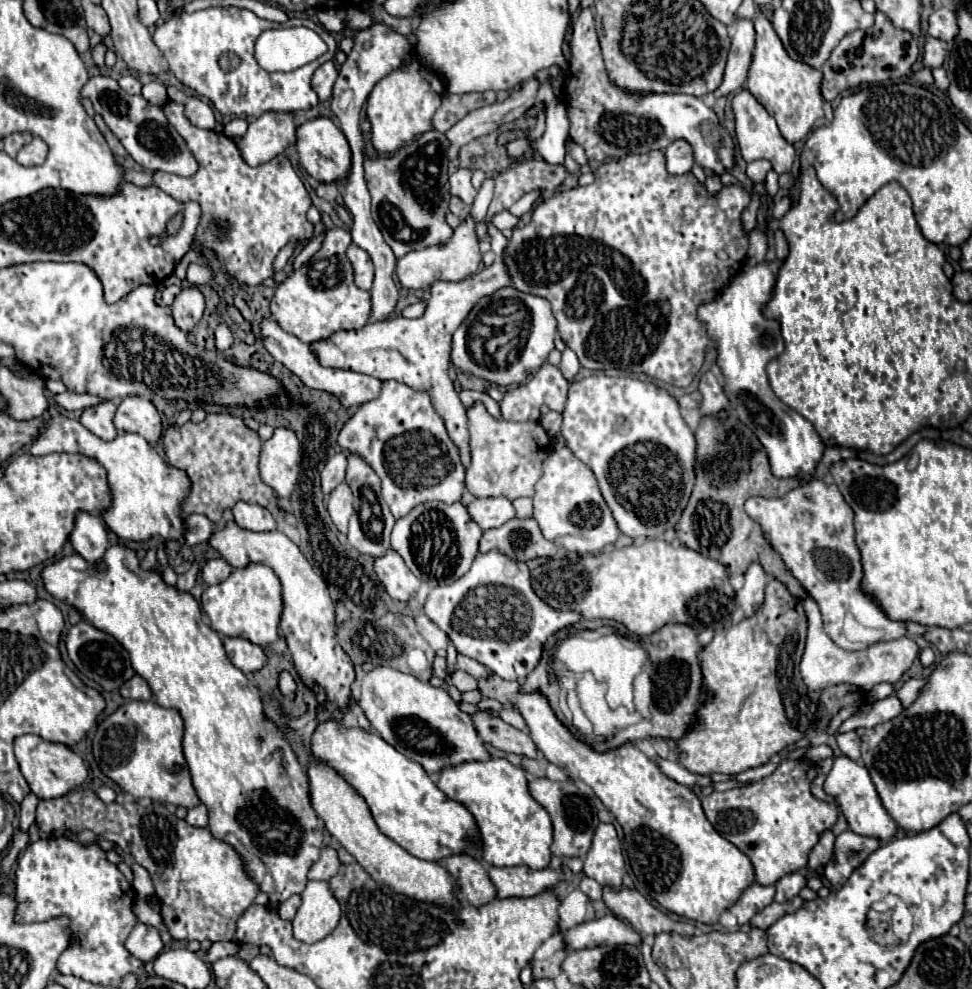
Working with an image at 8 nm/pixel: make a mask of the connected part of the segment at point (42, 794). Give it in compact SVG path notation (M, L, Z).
M38 735L16 737L14 753L16 753L16 759L20 763L20 771L22 771L24 779L28 781L32 793L38 799L62 797L64 793L80 787L88 777L88 769L86 769L82 757L78 757L74 751L70 751L68 747L64 747L60 743L46 743Z

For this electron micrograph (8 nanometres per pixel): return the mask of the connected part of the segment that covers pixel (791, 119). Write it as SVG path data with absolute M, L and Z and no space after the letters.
M758 13L754 17L754 27L756 27L756 47L754 47L754 57L752 57L746 87L776 119L782 137L794 145L796 141L806 139L812 127L816 125L816 121L824 117L822 111L824 97L820 91L822 71L790 59L780 43L780 37L772 29L770 19L764 13Z

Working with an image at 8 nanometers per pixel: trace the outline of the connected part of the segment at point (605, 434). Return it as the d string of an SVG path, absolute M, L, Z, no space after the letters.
M604 373L572 381L560 433L572 453L594 471L600 491L624 535L654 539L676 525L694 485L696 441L680 415L678 401L666 389L636 377L608 377Z

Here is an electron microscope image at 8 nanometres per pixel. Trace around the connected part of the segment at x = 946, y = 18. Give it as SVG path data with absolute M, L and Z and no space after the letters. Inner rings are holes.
M948 7L936 9L928 19L926 35L938 37L944 41L952 41L956 37L956 19L952 15L952 9L948 9Z

